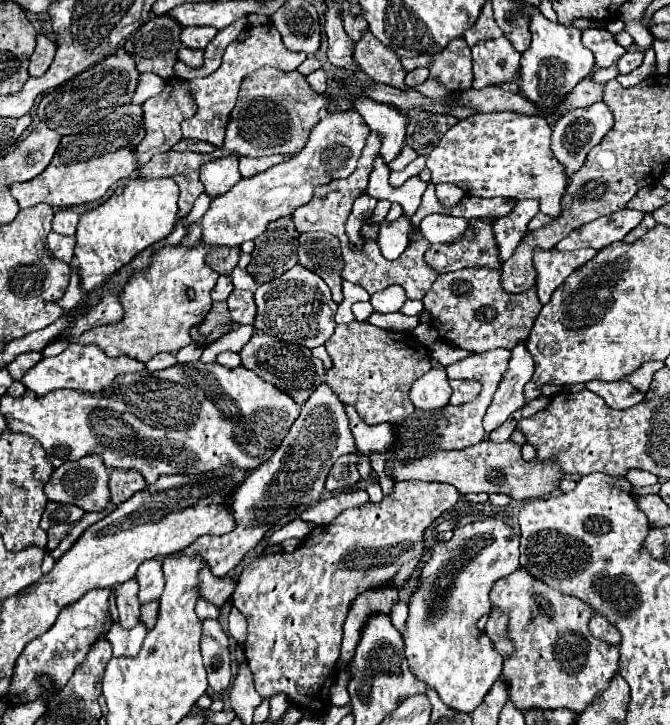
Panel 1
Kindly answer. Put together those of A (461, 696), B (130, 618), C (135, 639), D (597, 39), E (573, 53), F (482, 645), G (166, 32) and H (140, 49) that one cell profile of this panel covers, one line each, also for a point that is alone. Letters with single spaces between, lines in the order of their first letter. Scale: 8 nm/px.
A F
B
C
D
E
G H

